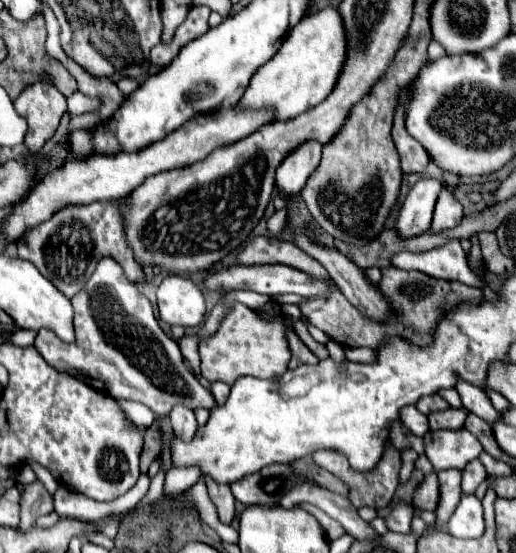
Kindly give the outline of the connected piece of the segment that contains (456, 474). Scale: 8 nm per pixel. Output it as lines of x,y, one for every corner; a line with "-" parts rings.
452,468
452,470
442,470
438,472
438,480
440,480
440,504
436,510
438,522
436,528
442,528
450,514
454,512
454,506
458,506
458,498
462,498
462,490
460,490
460,482
462,482
462,470

